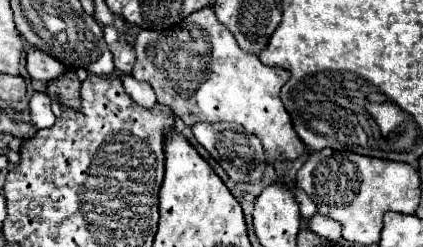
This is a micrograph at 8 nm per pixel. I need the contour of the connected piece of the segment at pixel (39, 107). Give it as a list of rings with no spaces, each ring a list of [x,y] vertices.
[[[36,92],[30,100],[30,118],[32,124],[40,130],[40,128],[50,128],[56,122],[56,116],[50,108],[50,98],[44,92]]]

